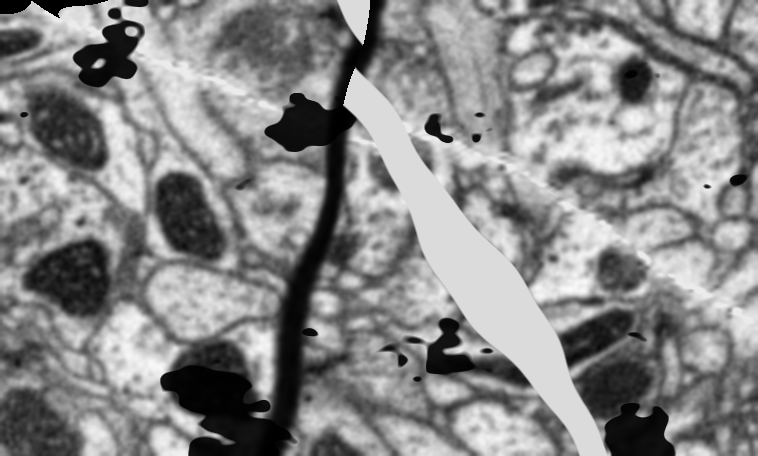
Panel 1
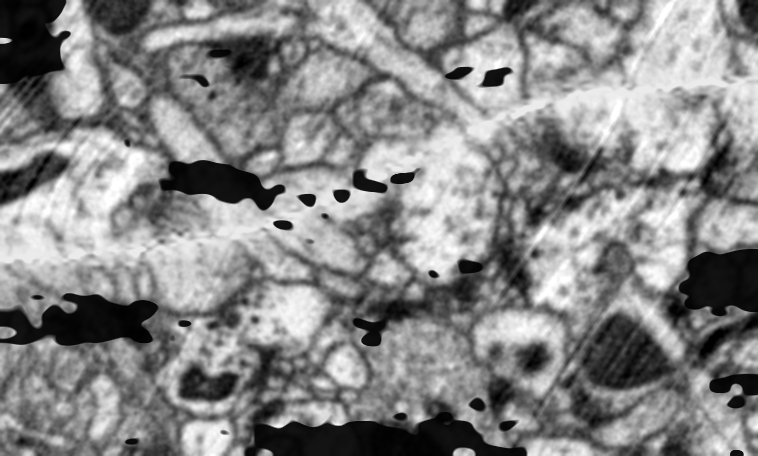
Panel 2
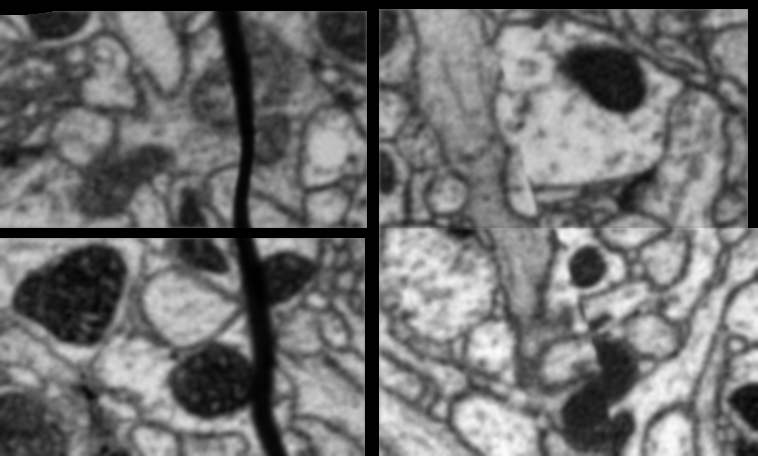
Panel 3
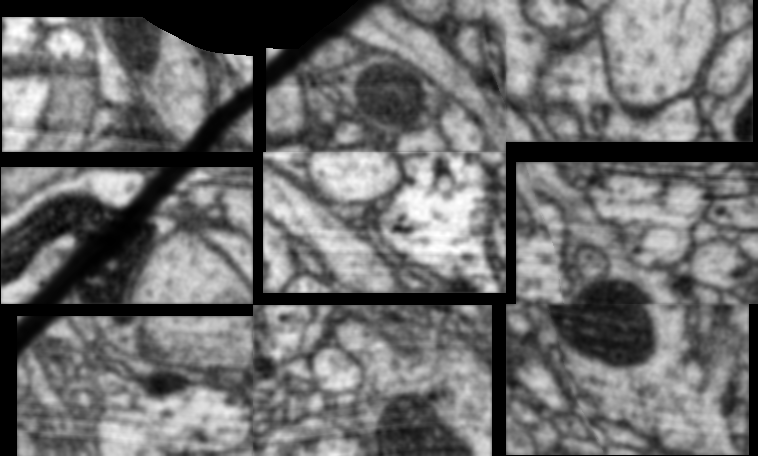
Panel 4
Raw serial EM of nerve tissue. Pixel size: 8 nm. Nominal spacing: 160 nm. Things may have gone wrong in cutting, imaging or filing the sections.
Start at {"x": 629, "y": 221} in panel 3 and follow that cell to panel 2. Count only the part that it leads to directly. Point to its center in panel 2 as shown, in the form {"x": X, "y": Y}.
{"x": 720, "y": 224}

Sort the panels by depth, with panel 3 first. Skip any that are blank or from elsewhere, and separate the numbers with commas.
3, 1, 2, 4

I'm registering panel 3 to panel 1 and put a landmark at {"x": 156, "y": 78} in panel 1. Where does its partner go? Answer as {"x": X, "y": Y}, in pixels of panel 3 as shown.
{"x": 157, "y": 90}

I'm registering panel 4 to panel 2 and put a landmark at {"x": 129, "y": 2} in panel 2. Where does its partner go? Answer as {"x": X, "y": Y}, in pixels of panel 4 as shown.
{"x": 146, "y": 36}

